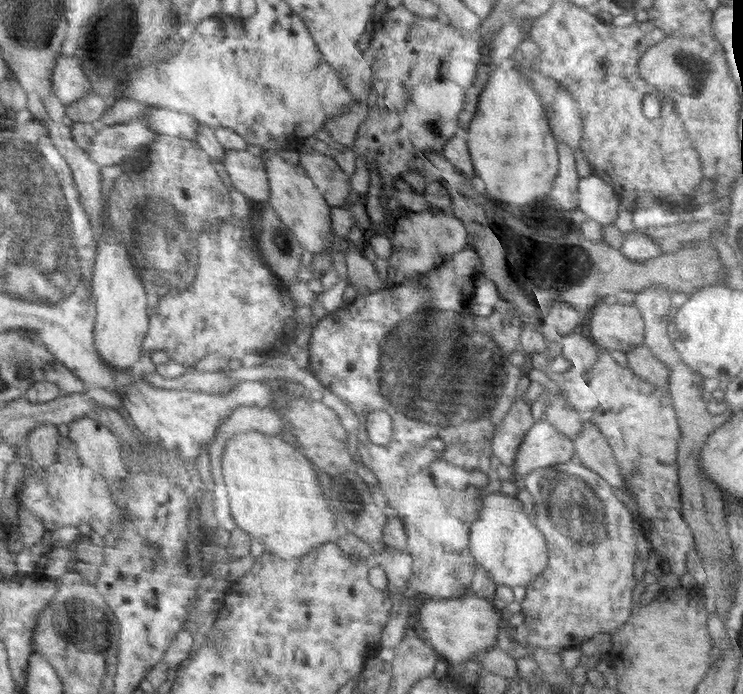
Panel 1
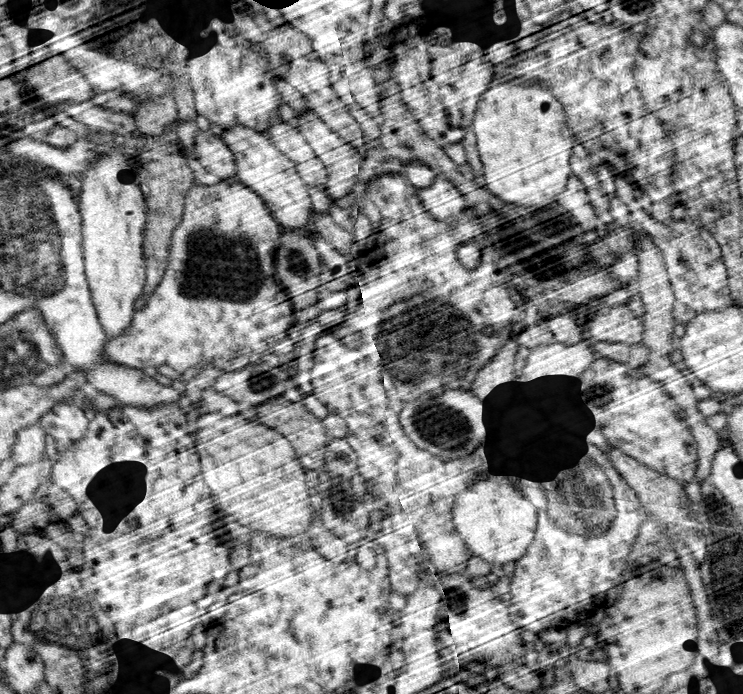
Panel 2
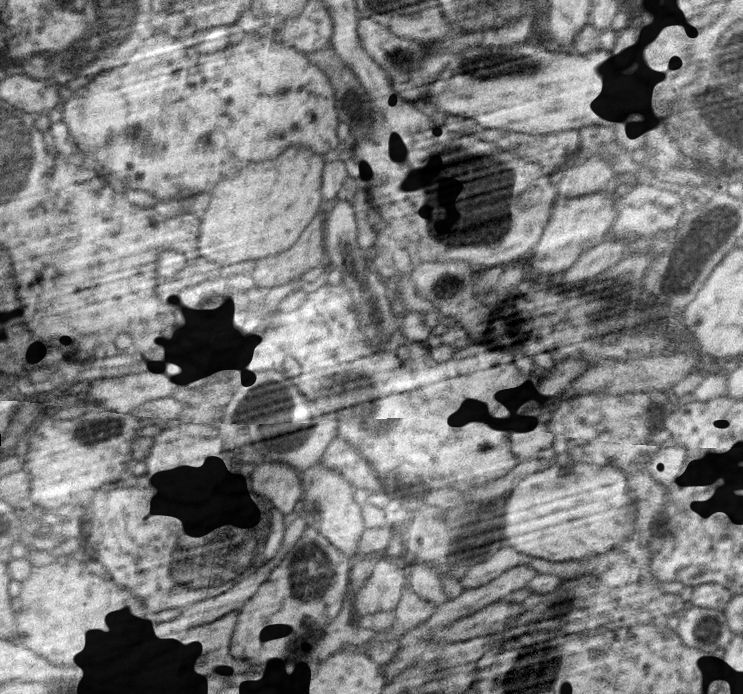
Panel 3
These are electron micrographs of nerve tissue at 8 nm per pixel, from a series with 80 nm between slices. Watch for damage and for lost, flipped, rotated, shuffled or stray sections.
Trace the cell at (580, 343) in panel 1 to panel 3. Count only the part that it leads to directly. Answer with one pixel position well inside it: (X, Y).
(328, 504)

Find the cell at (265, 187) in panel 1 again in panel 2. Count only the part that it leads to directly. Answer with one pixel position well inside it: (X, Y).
(214, 155)

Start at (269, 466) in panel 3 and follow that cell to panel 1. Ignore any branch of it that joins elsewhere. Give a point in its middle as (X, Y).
(544, 446)

